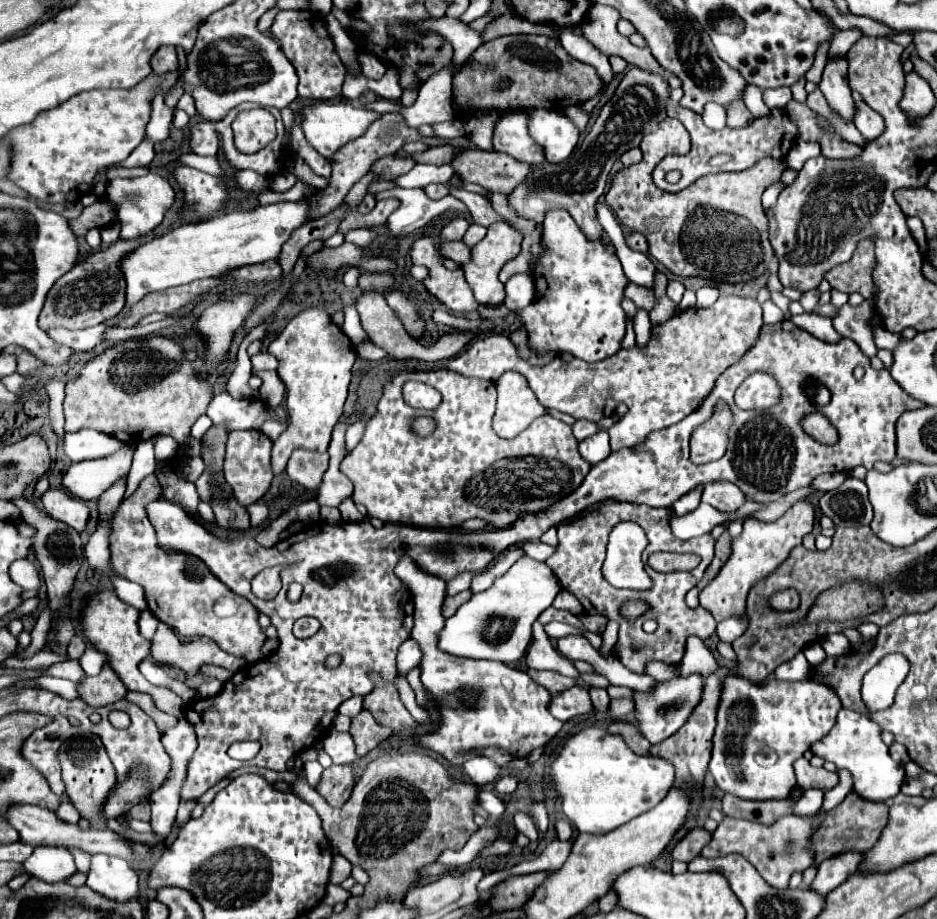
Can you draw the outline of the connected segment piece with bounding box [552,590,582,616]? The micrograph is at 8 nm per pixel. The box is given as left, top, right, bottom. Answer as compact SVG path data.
M562 590L560 594L558 594L558 598L554 600L554 604L552 604L554 608L558 608L558 610L568 610L568 612L572 612L572 614L582 614L582 604L578 602L578 598L574 598L570 592L566 592L566 590Z

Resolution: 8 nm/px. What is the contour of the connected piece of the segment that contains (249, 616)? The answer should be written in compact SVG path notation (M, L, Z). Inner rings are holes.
M150 474L140 482L138 490L128 500L120 502L110 534L112 568L124 578L140 584L146 594L148 610L160 622L168 624L182 636L208 636L224 652L246 660L246 664L260 662L264 658L262 642L266 640L266 634L258 624L258 610L253 604L234 594L225 584L220 584L210 574L210 570L198 562L198 558L184 554L166 554L158 548L156 530L146 516L146 502L158 500L160 494L162 488L158 484L158 478Z

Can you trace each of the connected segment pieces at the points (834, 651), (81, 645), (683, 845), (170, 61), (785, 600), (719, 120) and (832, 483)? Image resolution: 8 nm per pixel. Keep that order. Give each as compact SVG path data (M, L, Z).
M838 632L838 634L828 634L826 638L820 640L820 644L822 644L822 648L826 650L828 656L846 654L846 652L850 650L850 642L848 642L848 638L846 638L842 632Z
M75 635L67 648L67 654L70 659L79 660L87 648L87 643L80 635Z
M692 828L688 830L688 834L672 848L672 858L674 860L682 860L682 862L690 862L692 858L696 858L700 854L700 850L710 842L710 832L706 832L704 828Z
M162 46L154 56L152 56L152 68L156 76L164 76L170 72L178 70L178 56L174 46Z
M786 588L782 592L772 594L770 598L770 608L784 612L784 610L794 610L800 604L800 594L796 592L796 588Z
M708 102L704 112L702 112L702 118L704 118L704 124L710 128L710 130L722 130L726 126L726 110L714 102Z
M844 472L823 474L813 480L811 487L815 493L823 494L837 489L846 480L847 476L848 474Z

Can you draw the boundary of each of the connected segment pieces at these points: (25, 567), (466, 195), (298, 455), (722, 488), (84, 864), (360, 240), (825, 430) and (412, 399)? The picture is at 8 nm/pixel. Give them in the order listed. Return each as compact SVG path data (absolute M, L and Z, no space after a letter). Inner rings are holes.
M22 558L10 566L10 578L24 590L36 590L40 586L40 574L32 560Z
M460 186L450 188L450 194L458 200L462 200L468 208L469 214L474 223L489 227L495 222L503 221L515 229L514 225L499 216L493 209L490 201L477 193L468 192Z
M294 450L294 454L290 456L286 474L290 476L290 480L298 482L300 486L314 490L320 486L324 472L328 470L328 452L322 454L314 454L314 452L306 452L306 450Z
M720 480L720 482L708 482L704 486L702 502L714 506L720 512L730 514L730 512L736 512L746 502L746 496L736 484Z
M70 850L70 852L74 854L74 860L76 860L76 866L78 866L78 870L80 870L80 872L88 872L92 854L88 854L88 852L82 852L82 850Z
M354 230L354 232L348 232L344 236L344 240L352 242L356 246L368 246L374 240L374 234L370 230Z
M812 412L812 414L806 414L800 422L802 430L812 436L816 442L820 444L836 444L838 442L838 432L836 428L830 424L830 420L820 414L820 412Z
M406 382L404 384L404 402L412 408L434 410L434 408L438 408L441 400L440 393L424 382Z

